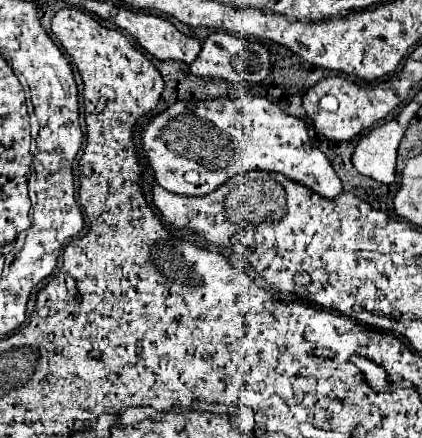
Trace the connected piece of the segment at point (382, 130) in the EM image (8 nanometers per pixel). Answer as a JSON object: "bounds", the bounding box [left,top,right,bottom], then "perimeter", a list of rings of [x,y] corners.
{"bounds":[352,119,404,183],"perimeter":[[[396,119],[374,127],[356,143],[352,165],[370,179],[376,179],[380,183],[392,183],[396,179],[398,143],[404,131]]]}

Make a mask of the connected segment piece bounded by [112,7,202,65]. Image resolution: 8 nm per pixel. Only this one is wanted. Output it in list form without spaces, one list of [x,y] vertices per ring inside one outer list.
[[[118,7],[116,15],[112,17],[112,23],[120,29],[124,29],[128,35],[132,35],[138,45],[142,49],[146,49],[152,57],[160,59],[160,61],[166,61],[166,59],[178,59],[178,61],[184,61],[184,63],[192,63],[198,53],[200,53],[200,47],[202,43],[196,39],[196,37],[188,37],[184,33],[180,33],[170,21],[158,17],[158,15],[150,15],[150,13],[136,13],[136,11],[130,11],[130,9],[124,9],[124,7]]]

